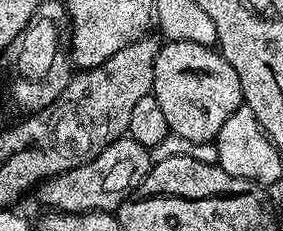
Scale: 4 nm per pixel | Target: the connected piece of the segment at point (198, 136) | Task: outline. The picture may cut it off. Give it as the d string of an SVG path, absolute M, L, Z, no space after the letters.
M168 40L156 55L152 96L162 109L171 135L203 144L215 141L226 118L242 107L244 99L238 74L220 51L181 40Z

